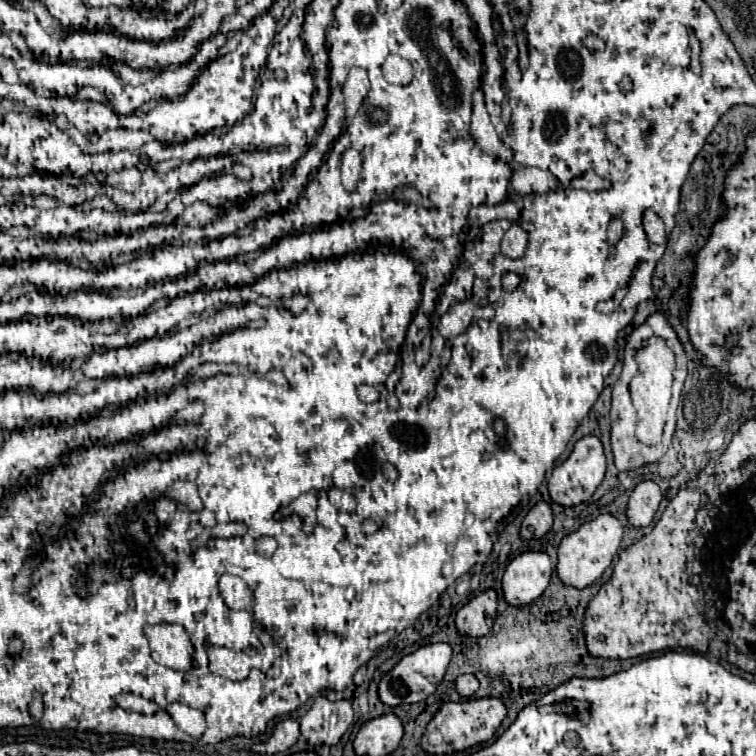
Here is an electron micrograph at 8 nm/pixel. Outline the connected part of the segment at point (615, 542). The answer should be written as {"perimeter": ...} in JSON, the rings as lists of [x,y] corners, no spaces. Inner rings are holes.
{"perimeter":[[[601,513],[593,521],[583,523],[577,531],[565,535],[559,545],[559,561],[557,561],[557,575],[565,585],[583,589],[595,583],[603,571],[611,565],[615,553],[619,551],[619,543],[623,537],[623,525],[611,513]]]}

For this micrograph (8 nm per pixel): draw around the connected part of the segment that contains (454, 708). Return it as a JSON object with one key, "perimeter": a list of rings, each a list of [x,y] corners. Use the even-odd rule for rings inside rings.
{"perimeter":[[[495,697],[467,699],[467,701],[461,701],[461,703],[445,703],[445,705],[435,713],[435,717],[429,721],[427,731],[425,731],[423,739],[421,739],[421,747],[423,747],[427,753],[435,753],[435,755],[439,755],[439,753],[447,755],[447,753],[455,753],[455,751],[465,751],[465,749],[469,749],[469,747],[475,747],[475,745],[479,745],[479,743],[489,741],[489,739],[495,735],[495,731],[499,729],[499,725],[501,725],[501,721],[505,719],[505,715],[507,715],[507,709],[505,709],[503,701],[501,701],[501,699],[495,699]],[[433,729],[441,731],[443,743],[431,745],[431,743],[427,741],[427,737],[429,737],[429,733],[431,733]]]}

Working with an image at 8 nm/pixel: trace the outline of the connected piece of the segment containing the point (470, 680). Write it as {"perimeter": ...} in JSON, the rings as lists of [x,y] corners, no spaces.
{"perimeter":[[[461,675],[455,683],[457,683],[457,693],[461,697],[471,697],[479,689],[479,681],[475,675]]]}

